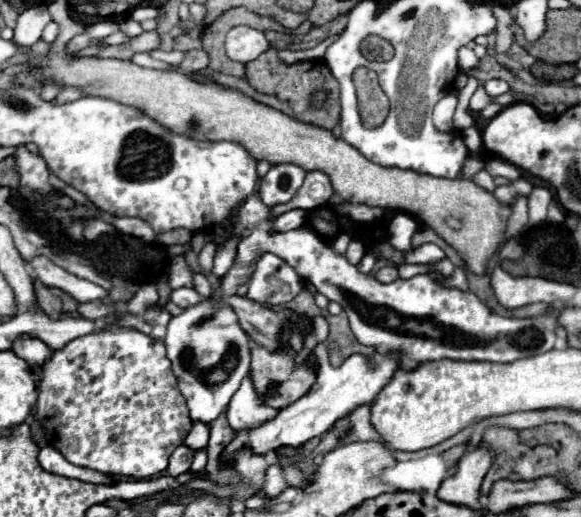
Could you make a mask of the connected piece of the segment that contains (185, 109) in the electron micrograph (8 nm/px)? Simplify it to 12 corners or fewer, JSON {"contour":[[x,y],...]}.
{"contour":[[129,60],[39,76],[193,140],[321,170],[345,202],[403,210],[485,272],[511,208],[473,180],[379,166],[235,88]]}

